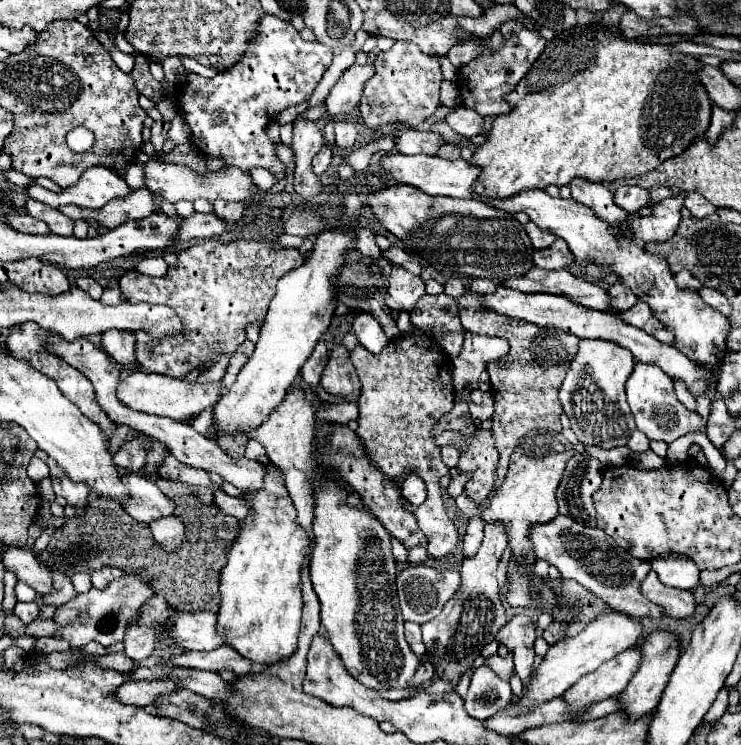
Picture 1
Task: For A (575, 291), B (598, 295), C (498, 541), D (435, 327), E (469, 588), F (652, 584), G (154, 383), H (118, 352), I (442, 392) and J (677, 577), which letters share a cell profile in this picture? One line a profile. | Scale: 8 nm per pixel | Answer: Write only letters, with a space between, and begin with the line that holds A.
A B
C E
D I
F
G
H
J

